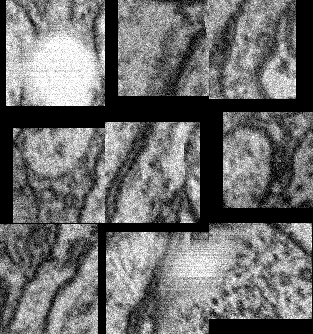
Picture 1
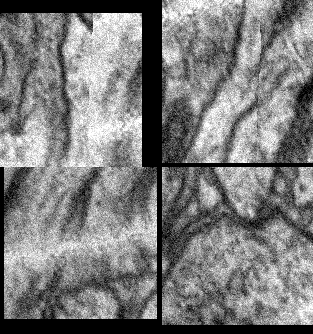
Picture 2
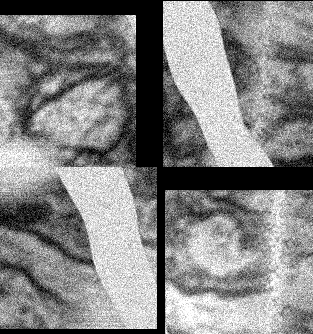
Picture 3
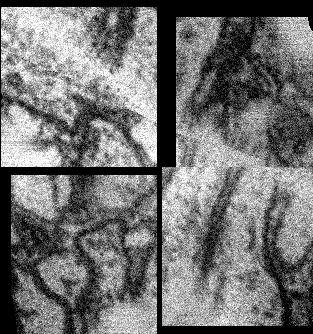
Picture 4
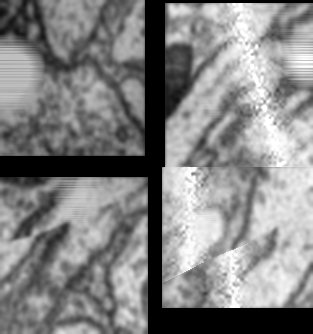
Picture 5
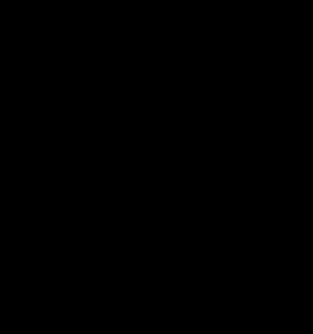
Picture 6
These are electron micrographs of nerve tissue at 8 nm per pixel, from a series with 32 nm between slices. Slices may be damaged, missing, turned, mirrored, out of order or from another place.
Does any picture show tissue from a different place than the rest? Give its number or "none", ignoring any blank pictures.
none

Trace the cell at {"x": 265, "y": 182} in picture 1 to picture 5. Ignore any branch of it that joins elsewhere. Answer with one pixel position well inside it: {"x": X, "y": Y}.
{"x": 72, "y": 1}

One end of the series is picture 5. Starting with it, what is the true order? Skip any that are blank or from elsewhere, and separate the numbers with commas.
5, 3, 2, 1, 4

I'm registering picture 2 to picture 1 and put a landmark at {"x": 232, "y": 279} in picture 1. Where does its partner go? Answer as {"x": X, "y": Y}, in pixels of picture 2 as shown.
{"x": 252, "y": 280}

